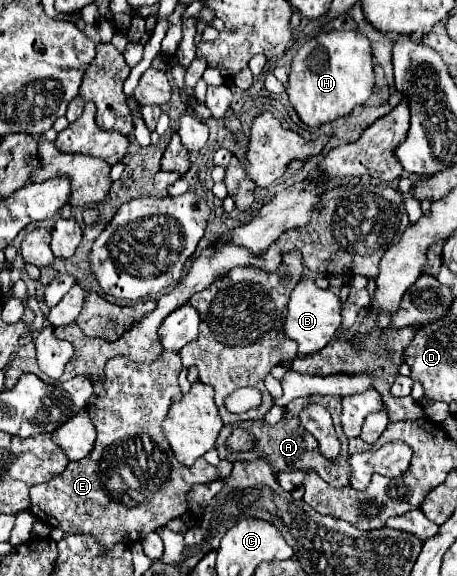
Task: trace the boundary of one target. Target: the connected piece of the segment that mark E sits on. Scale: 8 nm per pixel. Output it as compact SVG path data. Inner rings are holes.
M163 352L155 362L145 364L145 362L133 362L131 358L117 356L111 358L105 366L105 382L95 384L95 394L89 400L89 418L95 424L97 430L97 440L89 456L85 456L79 462L69 462L65 472L59 474L57 478L37 484L31 488L31 512L45 524L61 528L65 534L89 534L99 540L99 544L105 550L111 550L117 542L123 542L127 536L131 542L139 542L145 534L165 526L171 518L179 518L187 512L187 502L185 494L187 490L197 484L197 482L213 482L219 478L217 466L209 464L205 458L197 458L195 466L187 468L177 462L173 452L169 450L169 442L161 430L161 422L169 410L169 406L177 400L181 400L183 392L179 388L179 372L181 372L181 358L177 352ZM135 476L143 486L149 488L147 494L137 496L137 492L127 490L125 496L131 494L133 502L107 502L107 482L117 484L123 480L125 484Z

